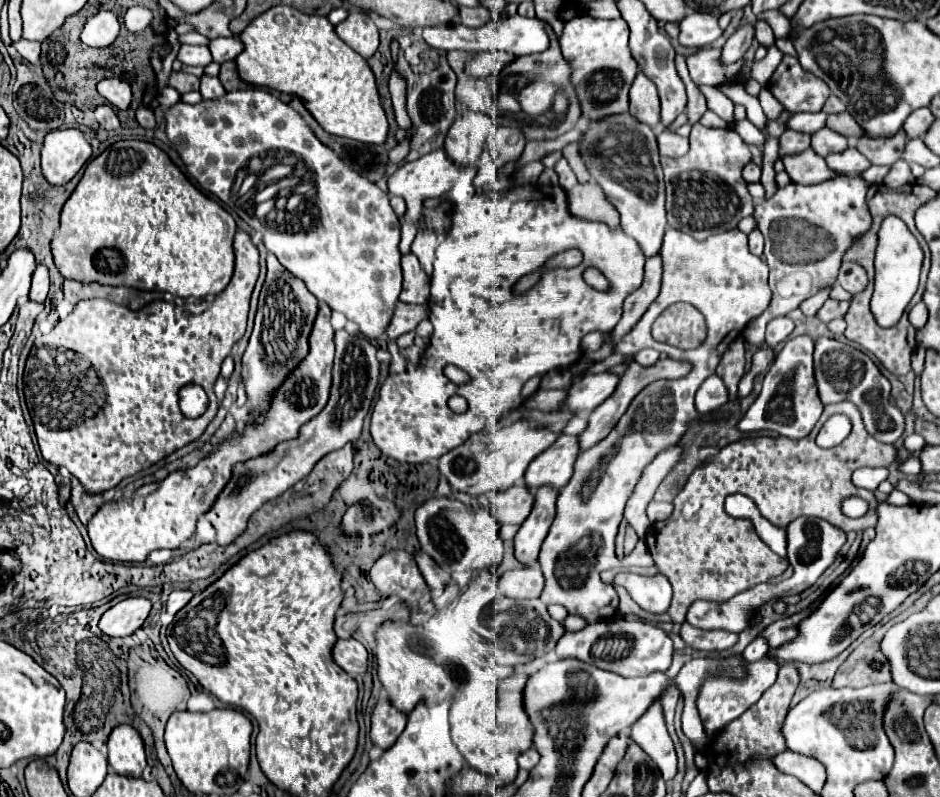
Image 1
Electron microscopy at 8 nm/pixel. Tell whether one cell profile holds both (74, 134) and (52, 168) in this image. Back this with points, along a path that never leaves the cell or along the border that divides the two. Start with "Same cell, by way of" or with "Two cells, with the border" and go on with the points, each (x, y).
Same cell, by way of (60, 151)

